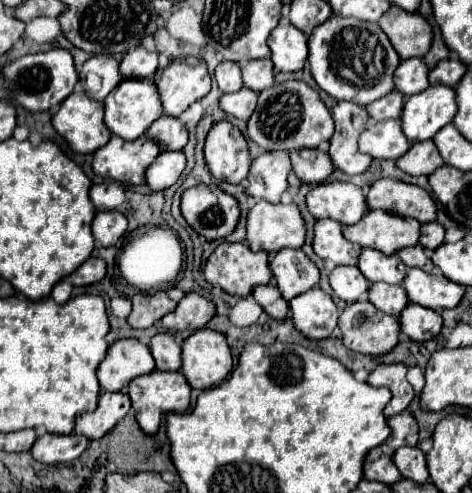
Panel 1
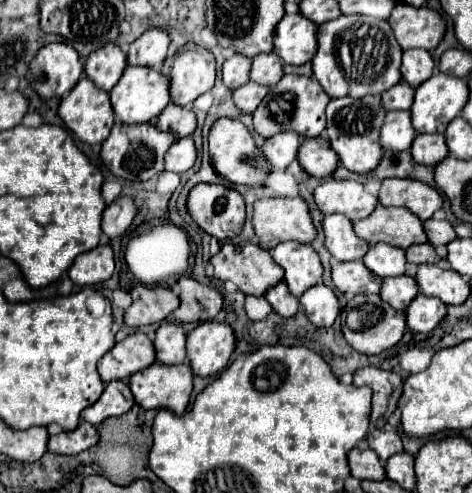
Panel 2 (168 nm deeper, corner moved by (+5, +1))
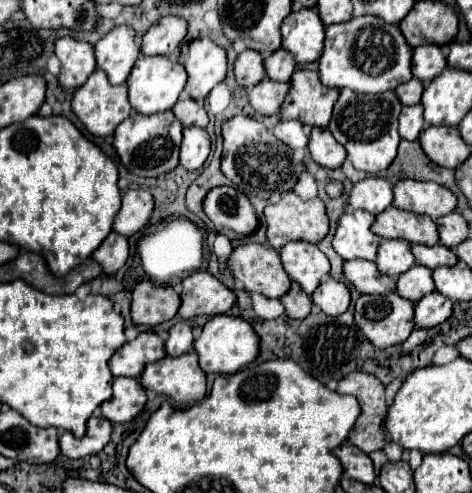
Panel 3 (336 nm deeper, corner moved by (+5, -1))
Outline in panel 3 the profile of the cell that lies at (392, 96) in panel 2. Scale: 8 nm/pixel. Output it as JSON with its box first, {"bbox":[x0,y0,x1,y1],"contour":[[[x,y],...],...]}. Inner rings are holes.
{"bbox":[396,77,424,105],"contour":[[[412,77],[408,83],[402,83],[396,89],[396,95],[400,97],[402,105],[416,105],[416,103],[420,103],[422,91],[424,91],[424,85],[420,81],[416,81],[416,77]]]}

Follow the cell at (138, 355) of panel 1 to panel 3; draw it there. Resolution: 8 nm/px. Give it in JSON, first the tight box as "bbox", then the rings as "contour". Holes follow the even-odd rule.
{"bbox":[110,331,166,379],"contour":[[[144,331],[134,341],[128,341],[114,353],[114,357],[110,359],[110,369],[114,377],[122,375],[138,379],[142,373],[132,373],[132,371],[142,371],[146,363],[158,361],[162,357],[166,357],[164,341],[156,333]]]}

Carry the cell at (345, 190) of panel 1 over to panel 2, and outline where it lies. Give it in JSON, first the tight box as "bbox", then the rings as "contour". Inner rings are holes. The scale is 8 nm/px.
{"bbox":[314,179,378,221],"contour":[[[330,179],[316,187],[314,203],[324,215],[342,213],[350,221],[360,221],[376,209],[378,197],[370,195],[358,181]]]}

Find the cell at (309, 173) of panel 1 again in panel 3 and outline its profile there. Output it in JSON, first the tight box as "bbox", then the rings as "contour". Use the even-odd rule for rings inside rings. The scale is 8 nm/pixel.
{"bbox":[308,127,348,169],"contour":[[[316,127],[312,129],[308,149],[312,153],[312,159],[326,169],[338,169],[348,155],[344,153],[344,147],[332,137],[332,133],[328,133],[328,129],[316,129]]]}

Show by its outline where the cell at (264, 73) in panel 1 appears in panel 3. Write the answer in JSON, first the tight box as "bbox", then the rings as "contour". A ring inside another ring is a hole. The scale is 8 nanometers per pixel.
{"bbox":[264,49,296,83],"contour":[[[278,49],[272,55],[268,55],[264,59],[264,65],[266,65],[268,77],[272,81],[282,81],[282,83],[288,83],[294,69],[296,69],[296,61],[286,49]]]}

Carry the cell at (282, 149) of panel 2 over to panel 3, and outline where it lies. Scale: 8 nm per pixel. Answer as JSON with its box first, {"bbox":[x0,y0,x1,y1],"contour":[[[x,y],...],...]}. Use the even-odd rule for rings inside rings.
{"bbox":[274,121,308,149],"contour":[[[280,121],[274,127],[274,135],[284,141],[290,149],[304,149],[308,145],[308,137],[302,131],[302,123],[300,121]]]}

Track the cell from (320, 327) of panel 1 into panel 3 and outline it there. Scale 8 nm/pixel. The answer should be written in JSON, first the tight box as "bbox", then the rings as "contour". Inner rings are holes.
{"bbox":[312,279,350,315],"contour":[[[328,279],[316,289],[316,293],[312,293],[312,301],[326,315],[340,315],[350,305],[350,291],[348,291],[346,283],[336,281],[336,279]]]}

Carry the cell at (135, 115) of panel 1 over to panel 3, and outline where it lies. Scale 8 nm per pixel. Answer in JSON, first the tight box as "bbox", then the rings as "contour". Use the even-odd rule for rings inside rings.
{"bbox":[126,55,188,115],"contour":[[[164,55],[140,57],[136,65],[132,67],[130,77],[126,79],[128,95],[130,95],[130,103],[134,111],[142,115],[152,115],[152,113],[162,113],[162,111],[172,109],[186,85],[186,79],[188,79],[186,69],[182,67],[182,63],[178,63],[172,57],[164,57]]]}

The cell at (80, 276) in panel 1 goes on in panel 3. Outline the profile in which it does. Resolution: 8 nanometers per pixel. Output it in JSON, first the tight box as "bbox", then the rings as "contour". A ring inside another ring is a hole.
{"bbox":[92,231,130,275],"contour":[[[112,231],[108,235],[108,241],[104,241],[104,245],[100,245],[100,249],[96,249],[92,259],[100,261],[100,265],[104,269],[104,275],[112,275],[126,263],[128,253],[130,253],[128,237]]]}

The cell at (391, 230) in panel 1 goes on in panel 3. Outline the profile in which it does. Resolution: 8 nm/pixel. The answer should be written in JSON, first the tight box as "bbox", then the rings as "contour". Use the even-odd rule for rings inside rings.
{"bbox":[372,207,438,245],"contour":[[[396,207],[384,209],[376,215],[372,231],[384,239],[406,239],[410,243],[436,245],[438,243],[438,227],[430,217],[408,213]]]}

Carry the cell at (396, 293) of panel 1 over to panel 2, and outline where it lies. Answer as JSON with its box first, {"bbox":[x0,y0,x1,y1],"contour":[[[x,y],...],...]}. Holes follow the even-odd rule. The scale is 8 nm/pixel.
{"bbox":[380,275,418,311],"contour":[[[400,275],[400,277],[388,277],[382,281],[380,297],[384,297],[386,303],[390,303],[398,311],[404,311],[416,295],[418,295],[418,287],[414,277]]]}

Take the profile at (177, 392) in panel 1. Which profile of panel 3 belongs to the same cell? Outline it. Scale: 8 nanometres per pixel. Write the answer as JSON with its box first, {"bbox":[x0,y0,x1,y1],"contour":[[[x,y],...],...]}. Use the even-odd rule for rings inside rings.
{"bbox":[140,351,206,403],"contour":[[[194,351],[148,363],[140,383],[148,391],[172,397],[176,403],[196,403],[206,395],[206,375]]]}

